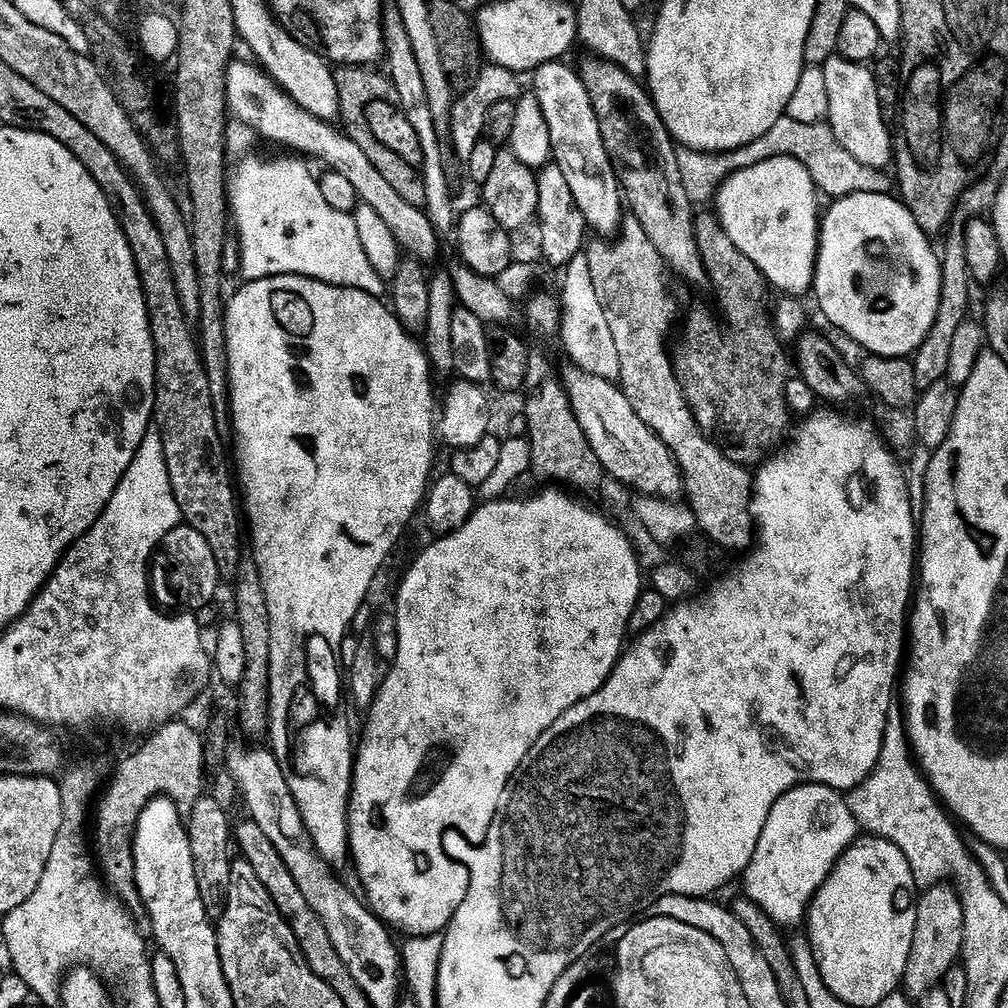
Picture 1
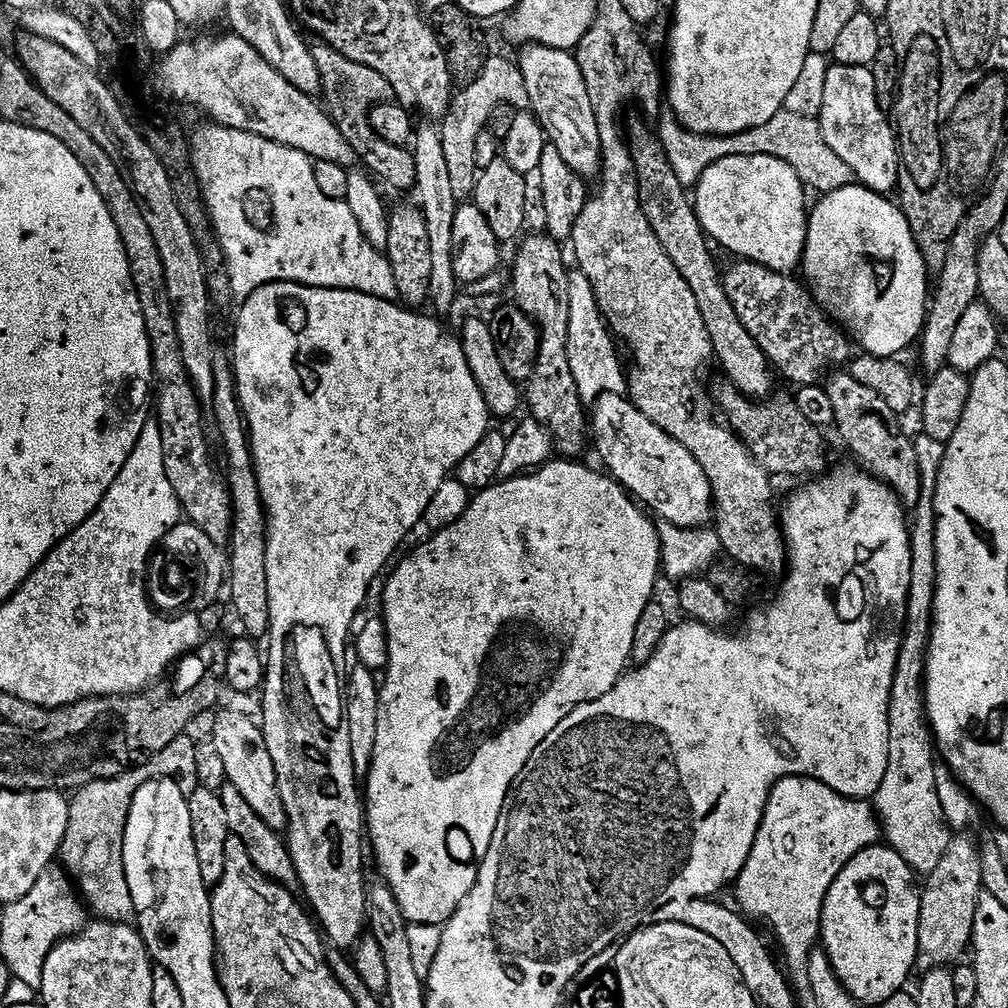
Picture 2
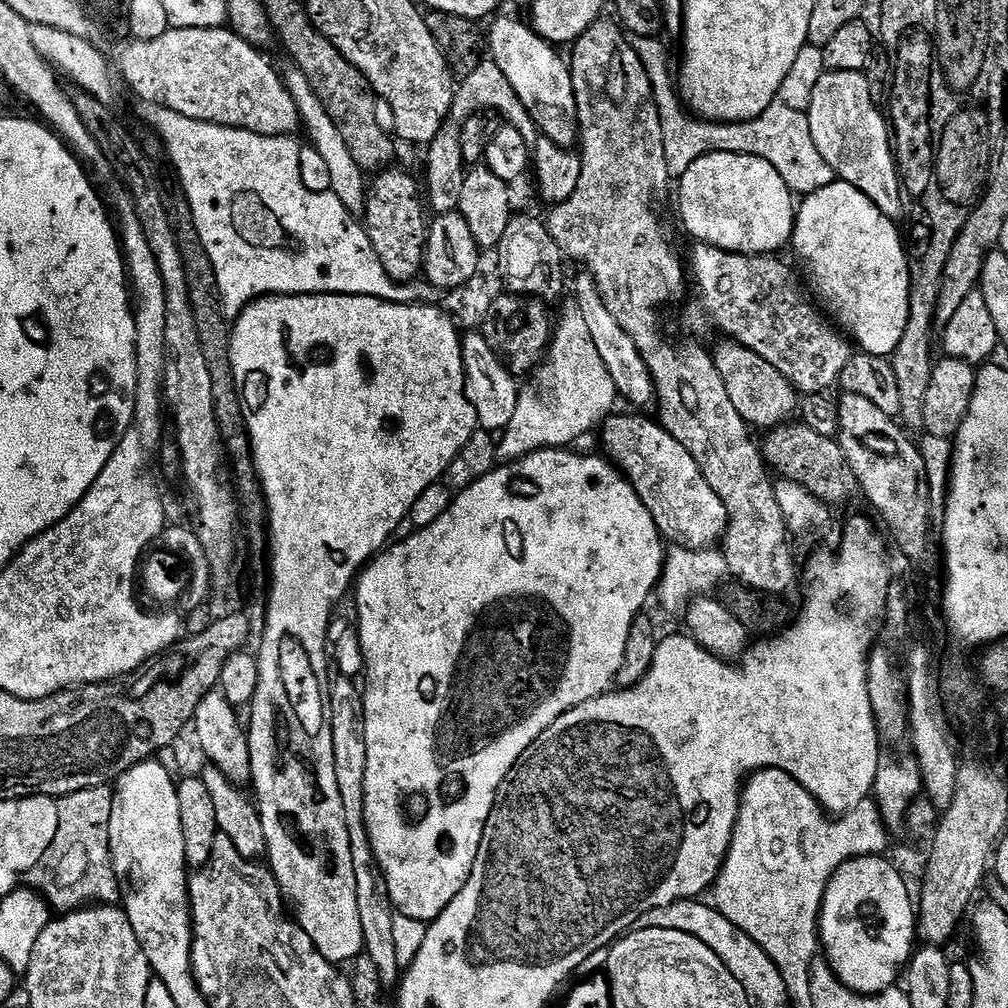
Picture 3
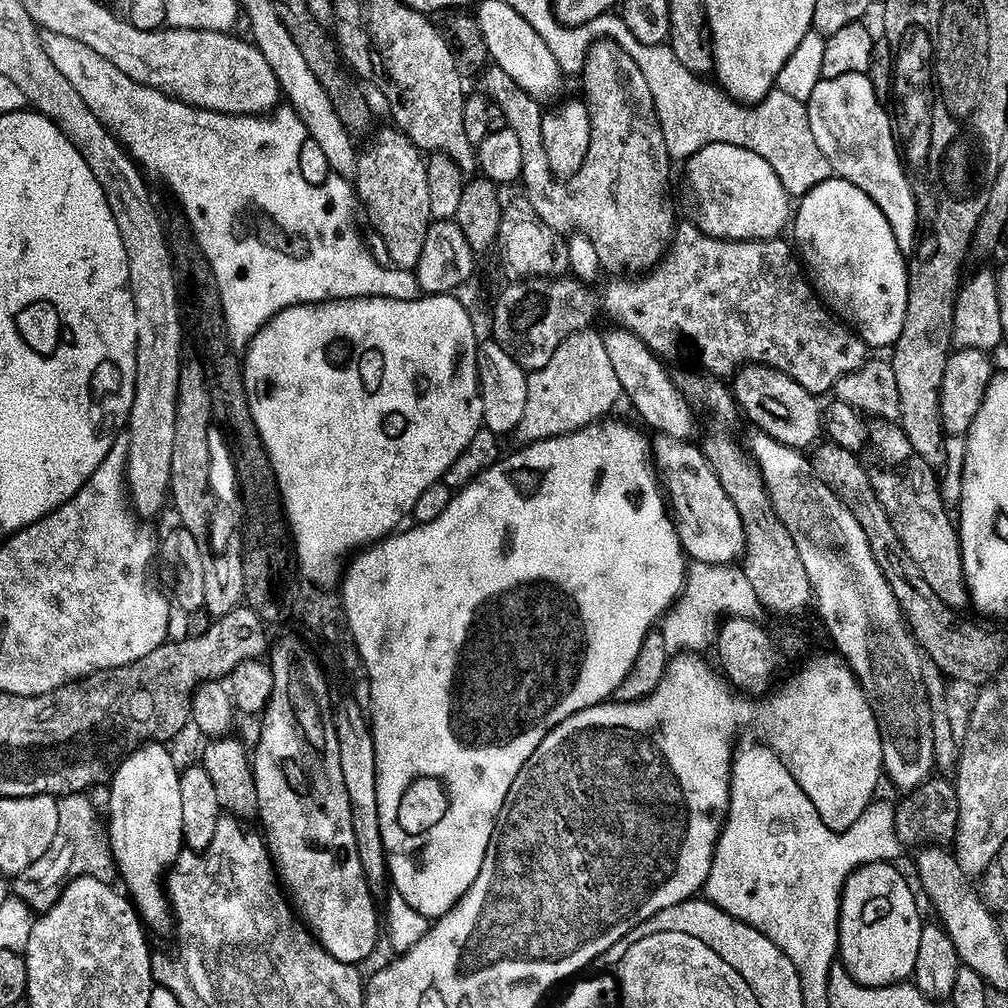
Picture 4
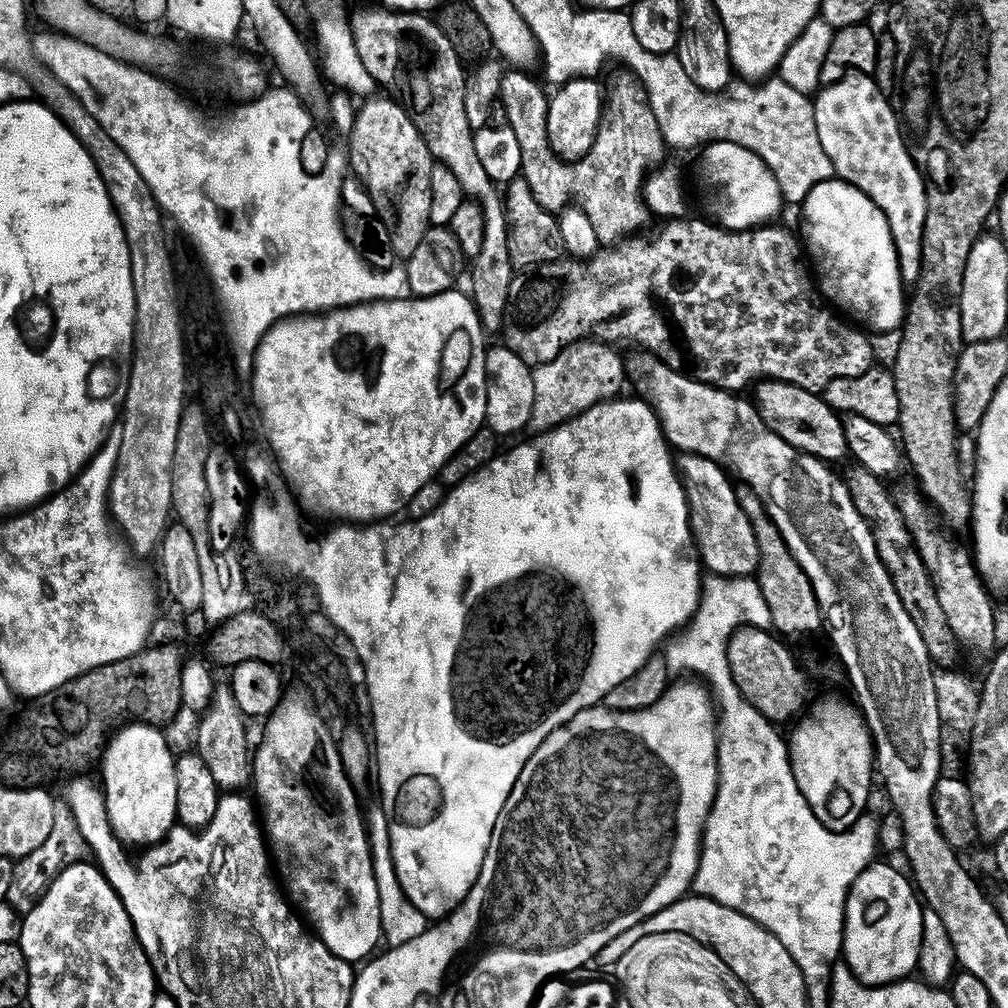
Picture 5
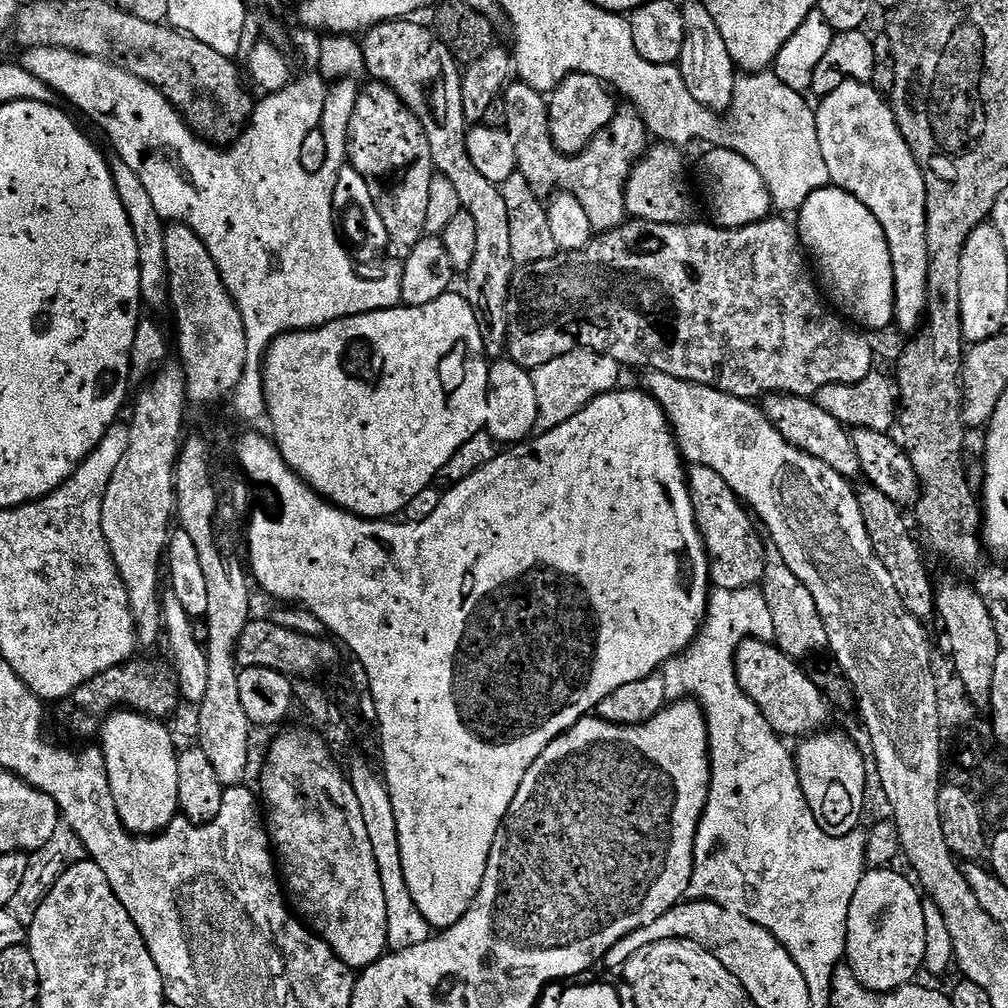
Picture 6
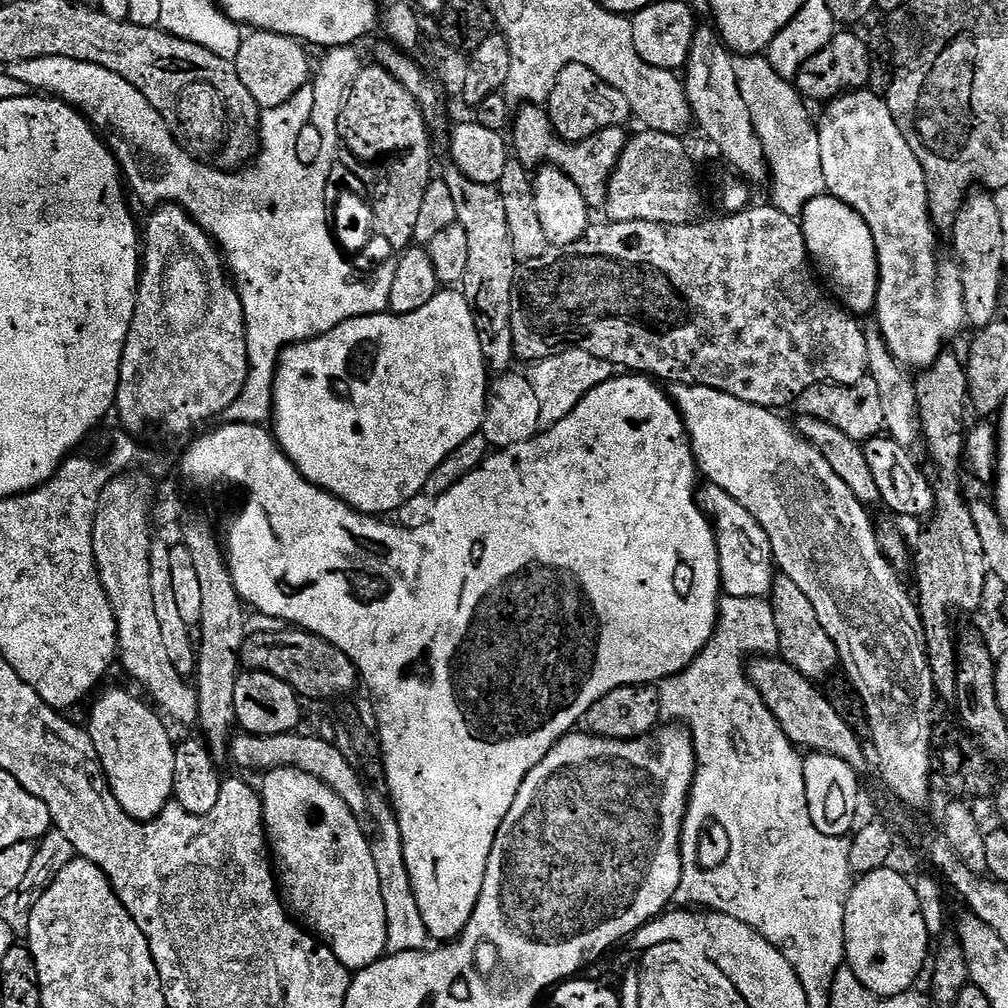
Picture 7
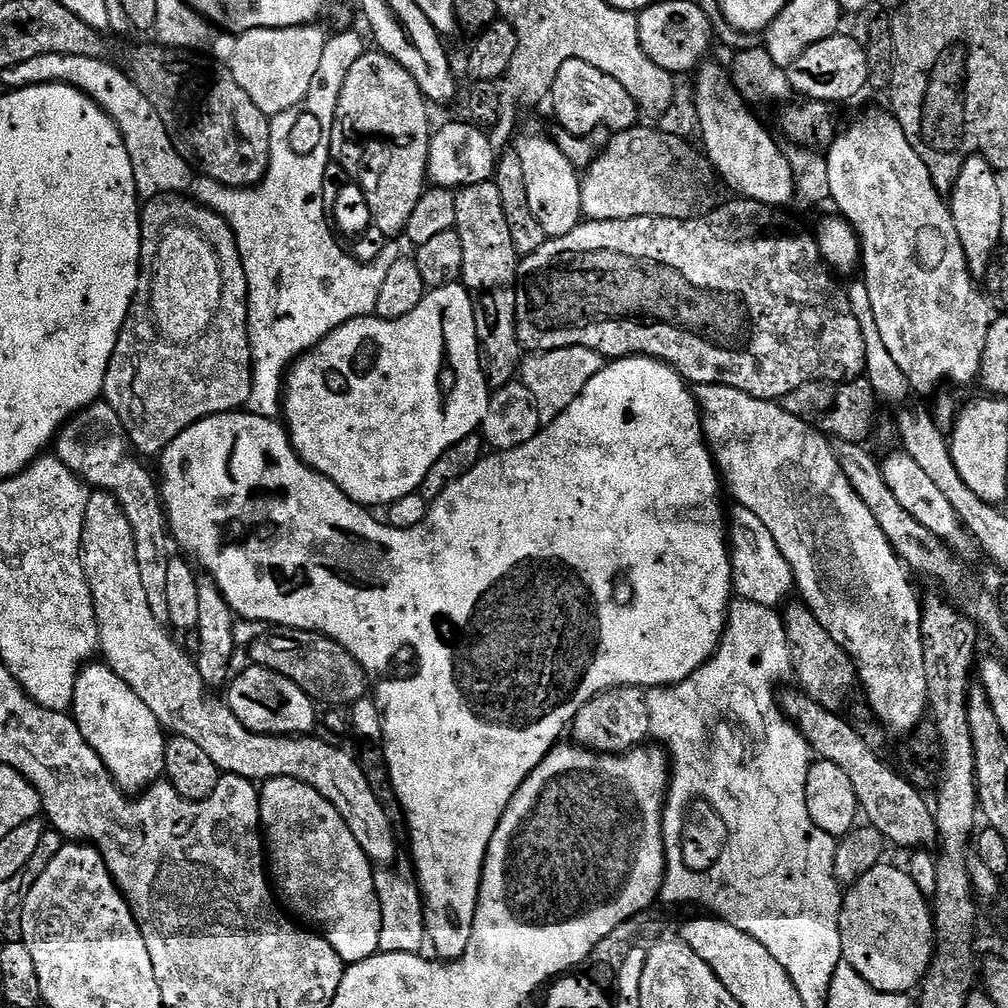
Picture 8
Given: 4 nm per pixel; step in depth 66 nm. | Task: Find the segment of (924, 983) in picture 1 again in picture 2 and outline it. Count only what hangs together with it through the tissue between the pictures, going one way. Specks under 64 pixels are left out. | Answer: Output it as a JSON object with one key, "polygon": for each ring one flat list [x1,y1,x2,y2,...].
{"polygon":[[968,836,953,837,943,857,927,875,924,888,922,886,916,955,916,968,921,973,947,967,956,959,959,961,971,945,975,912,983,886,979,849]]}

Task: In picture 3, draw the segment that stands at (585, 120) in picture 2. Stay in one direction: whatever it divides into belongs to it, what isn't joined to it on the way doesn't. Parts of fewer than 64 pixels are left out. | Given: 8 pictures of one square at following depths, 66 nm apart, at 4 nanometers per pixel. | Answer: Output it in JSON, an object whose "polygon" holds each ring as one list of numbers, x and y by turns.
{"polygon":[[499,15,491,21,491,24,493,23,490,28,491,57,498,60,500,67,504,69,507,80,514,86,515,92,519,94,525,107,532,109,533,106,534,118,543,131,541,133,555,144,573,147,578,136,578,126,575,122,578,90,572,76,571,65,565,57,563,59,557,53,559,51,553,45,537,35,531,25,510,16,501,16]]}

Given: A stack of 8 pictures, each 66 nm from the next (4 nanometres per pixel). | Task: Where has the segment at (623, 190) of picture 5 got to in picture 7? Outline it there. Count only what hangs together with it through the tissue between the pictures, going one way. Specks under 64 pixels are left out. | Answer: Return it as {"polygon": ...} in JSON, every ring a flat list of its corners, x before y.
{"polygon":[[525,103,521,108,524,109,521,112,519,109,515,113,514,123,510,128,510,144,514,149,515,159,525,166,533,166,532,164,540,166,547,162,549,165,563,169,564,173,578,186,578,190,582,190,589,209,603,209,608,198,608,179,612,177,612,171,618,166,622,150,628,145,629,133,624,133,623,127,613,126,603,128,585,140,569,142,563,140,554,130,554,126,548,122,544,124,544,148,527,148,524,145,524,136,528,140,535,138,536,132,532,128,538,127,540,120,542,122,548,120,548,109,539,104,529,103]]}

